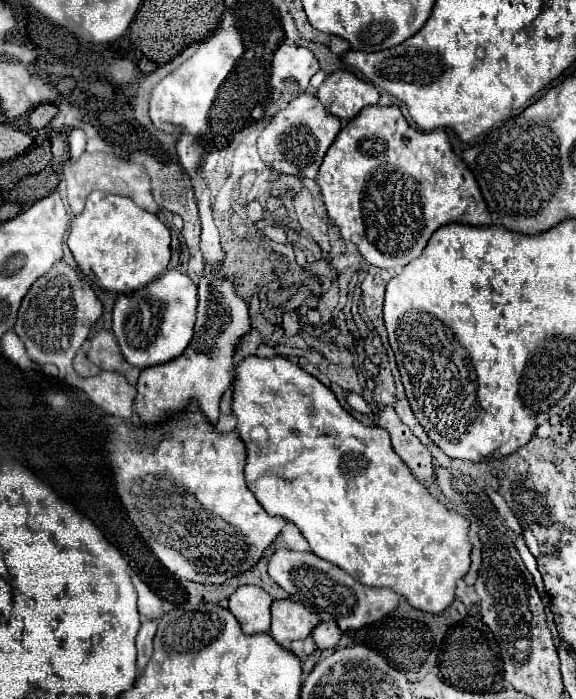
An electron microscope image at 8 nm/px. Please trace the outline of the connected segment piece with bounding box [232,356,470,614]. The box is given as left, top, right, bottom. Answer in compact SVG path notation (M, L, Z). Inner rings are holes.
M248 356L236 366L232 414L238 418L236 432L246 444L244 476L248 488L270 516L294 522L316 556L342 566L366 586L392 588L416 610L440 614L452 604L456 582L470 568L468 520L446 510L412 476L392 450L384 428L364 428L338 404L328 386L282 356ZM254 426L262 426L268 432L268 442L262 448L250 434Z

